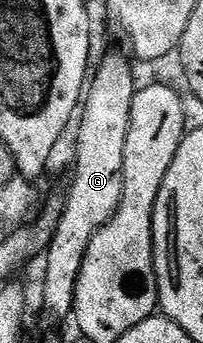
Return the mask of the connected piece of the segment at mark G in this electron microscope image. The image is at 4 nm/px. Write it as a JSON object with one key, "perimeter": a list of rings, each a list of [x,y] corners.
{"perimeter":[[[113,56],[98,68],[96,65],[83,96],[83,107],[76,125],[77,165],[73,168],[73,185],[69,188],[69,196],[64,197],[65,209],[59,218],[55,238],[43,257],[45,289],[41,296],[45,299],[46,314],[57,320],[72,313],[73,295],[87,248],[97,231],[113,217],[125,193],[123,154],[131,126],[133,98],[139,91],[139,84],[133,81],[130,57],[126,56]]]}

